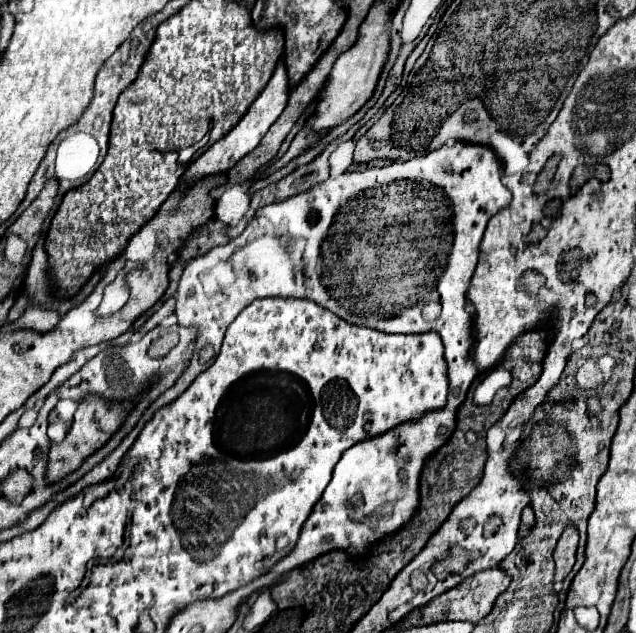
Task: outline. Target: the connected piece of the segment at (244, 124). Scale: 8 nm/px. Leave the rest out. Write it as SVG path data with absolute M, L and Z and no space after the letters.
M280 60L278 66L276 66L274 76L266 84L266 88L260 92L260 96L252 102L252 106L242 116L242 120L222 140L218 140L214 146L210 146L198 160L190 162L190 166L186 168L182 180L198 180L198 176L212 176L212 174L228 172L240 158L244 158L246 154L250 154L260 144L260 140L264 138L264 134L268 132L268 128L278 120L278 116L286 108L288 94L290 94L290 88L288 88L288 80L286 80L286 68L284 68L284 60Z

